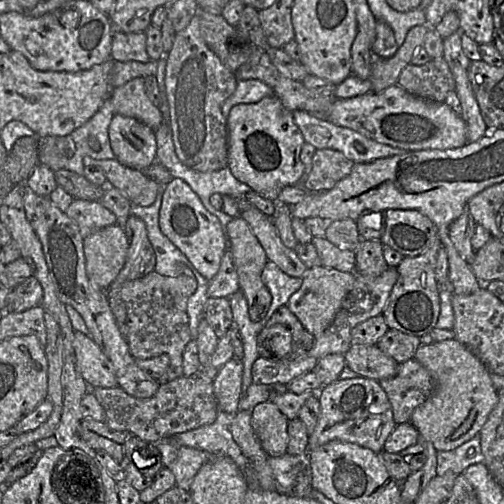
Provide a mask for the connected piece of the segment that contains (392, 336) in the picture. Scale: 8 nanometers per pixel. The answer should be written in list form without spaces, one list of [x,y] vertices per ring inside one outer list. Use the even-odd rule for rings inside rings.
[[[389,329],[376,343],[376,346],[396,362],[402,363],[414,358],[421,345],[420,337]]]

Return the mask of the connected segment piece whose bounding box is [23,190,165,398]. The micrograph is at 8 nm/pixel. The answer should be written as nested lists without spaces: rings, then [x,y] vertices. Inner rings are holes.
[[[27,190],[23,203],[26,217],[42,244],[49,277],[57,297],[80,314],[89,336],[110,360],[118,387],[136,398],[152,397],[165,382],[151,378],[135,364],[129,346],[118,328],[105,292],[94,285],[87,275],[84,237],[77,223],[67,216],[65,211],[59,209],[49,197],[37,195],[31,190]]]

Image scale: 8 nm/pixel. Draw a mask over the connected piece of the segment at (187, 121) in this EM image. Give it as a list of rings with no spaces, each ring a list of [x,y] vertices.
[[[195,15],[185,29],[176,32],[172,48],[164,58],[168,124],[177,157],[188,167],[200,172],[226,168],[227,116],[222,112],[222,105],[235,91],[238,78],[204,41],[199,15]]]

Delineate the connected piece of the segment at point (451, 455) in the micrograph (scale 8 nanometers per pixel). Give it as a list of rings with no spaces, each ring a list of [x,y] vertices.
[[[475,436],[454,450],[438,452],[436,459],[437,476],[446,473],[461,475],[469,466],[483,464],[484,456],[481,453],[479,436]]]

